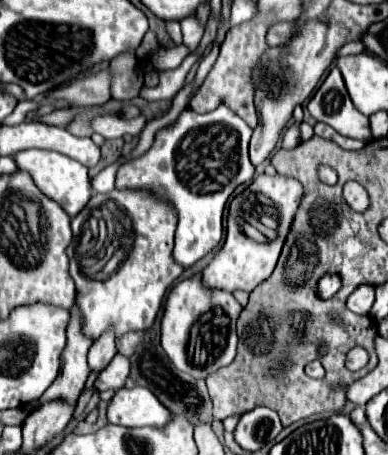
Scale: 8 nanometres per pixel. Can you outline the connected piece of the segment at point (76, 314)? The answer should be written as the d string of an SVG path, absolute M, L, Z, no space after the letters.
M77 303L71 305L69 315L71 317L67 325L67 345L65 345L65 351L61 353L61 371L59 371L59 377L53 381L53 385L41 395L39 399L41 403L61 397L71 405L75 405L85 385L85 379L89 375L87 351L93 341L83 333L83 315Z

